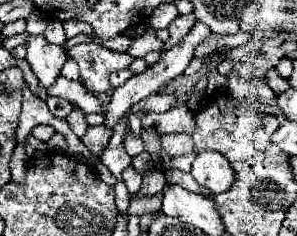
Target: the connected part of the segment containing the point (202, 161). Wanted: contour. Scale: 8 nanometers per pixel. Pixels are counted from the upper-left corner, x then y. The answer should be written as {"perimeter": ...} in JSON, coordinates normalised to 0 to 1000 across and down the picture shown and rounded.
{"perimeter":[[[734,640],[667,648],[640,733],[673,784],[700,792],[714,826],[774,801],[788,775],[788,716],[774,708],[774,682]]]}

